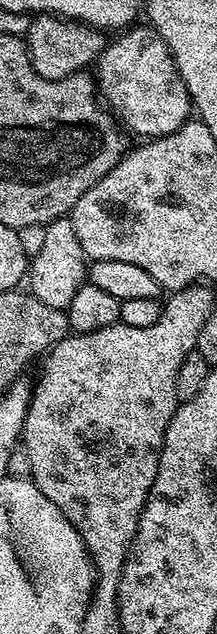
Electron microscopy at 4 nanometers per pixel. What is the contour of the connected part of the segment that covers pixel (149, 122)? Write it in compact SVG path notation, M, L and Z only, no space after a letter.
M148 24L129 27L118 40L101 51L97 77L113 92L118 102L124 102L122 112L130 131L148 140L161 138L184 126L192 112L191 98L176 65L171 61L168 43Z

